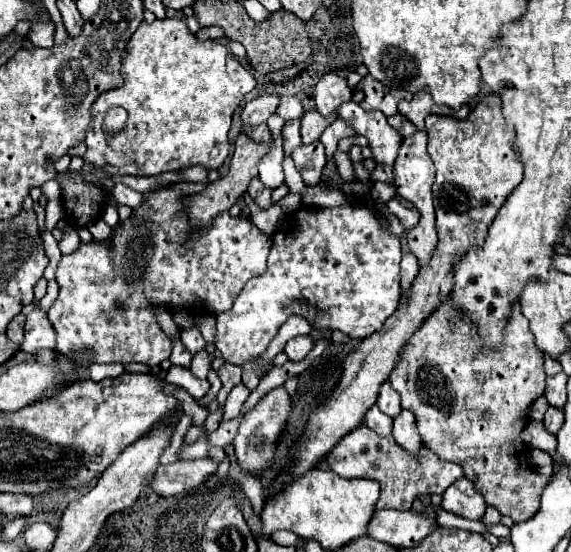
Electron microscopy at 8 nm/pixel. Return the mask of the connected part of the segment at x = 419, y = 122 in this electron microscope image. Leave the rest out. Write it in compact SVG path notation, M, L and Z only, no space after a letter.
M414 93L414 97L410 101L400 101L398 103L398 111L406 119L410 119L418 129L424 129L424 119L430 113L436 113L436 115L452 115L456 119L464 119L468 115L470 107L468 105L462 105L462 109L454 111L448 105L436 105L434 99L430 97L430 93Z

